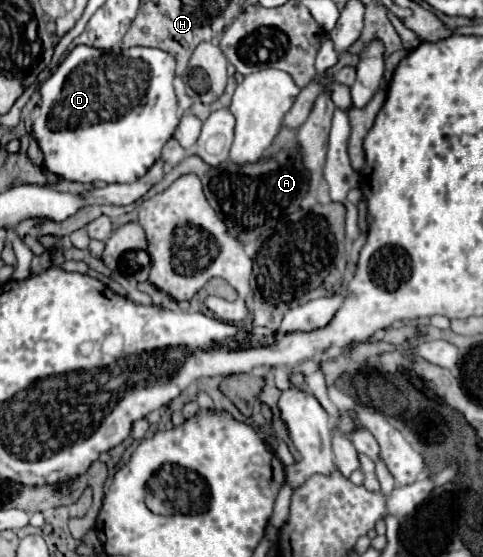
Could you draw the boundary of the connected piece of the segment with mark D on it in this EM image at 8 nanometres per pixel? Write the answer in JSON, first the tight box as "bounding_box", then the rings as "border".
{"bounding_box":[33,45,180,183],"border":[[[86,45],[74,47],[56,73],[40,87],[42,99],[38,112],[41,115],[34,119],[33,128],[40,151],[44,153],[46,169],[66,181],[82,183],[130,183],[142,177],[158,161],[164,143],[174,135],[180,121],[178,99],[172,85],[174,67],[174,57],[162,49],[134,47],[134,57],[126,57]]]}

